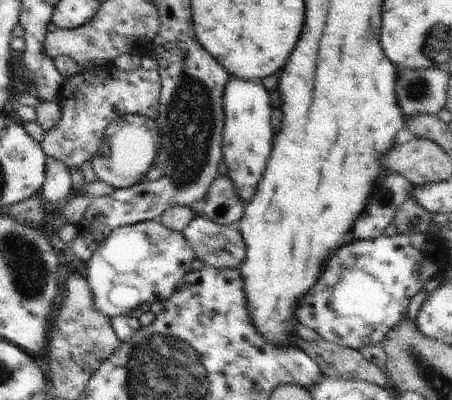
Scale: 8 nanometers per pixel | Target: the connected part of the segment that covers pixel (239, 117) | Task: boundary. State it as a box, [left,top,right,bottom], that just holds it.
[223,77,274,201]

